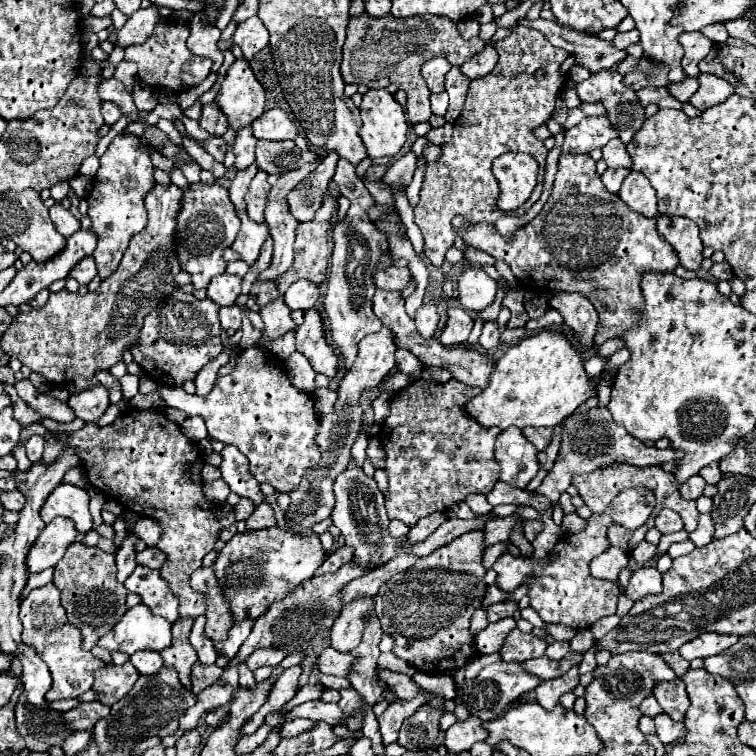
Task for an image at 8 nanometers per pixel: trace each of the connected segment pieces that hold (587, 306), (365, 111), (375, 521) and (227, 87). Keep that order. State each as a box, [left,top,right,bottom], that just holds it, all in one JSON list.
[[548,292,598,348],[359,90,408,158],[332,460,404,566],[216,60,264,128]]

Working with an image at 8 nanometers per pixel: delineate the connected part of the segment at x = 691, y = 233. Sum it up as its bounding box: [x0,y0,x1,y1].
[658,216,702,270]

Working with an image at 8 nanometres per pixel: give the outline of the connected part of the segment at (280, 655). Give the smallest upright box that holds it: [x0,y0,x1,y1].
[246,648,286,670]

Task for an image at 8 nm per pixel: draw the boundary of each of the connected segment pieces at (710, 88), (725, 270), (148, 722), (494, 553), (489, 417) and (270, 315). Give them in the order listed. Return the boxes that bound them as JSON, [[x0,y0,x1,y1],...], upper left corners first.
[[688,74,734,110],[710,262,734,280],[94,666,196,752],[482,542,507,570],[464,330,596,430],[260,298,296,346]]

